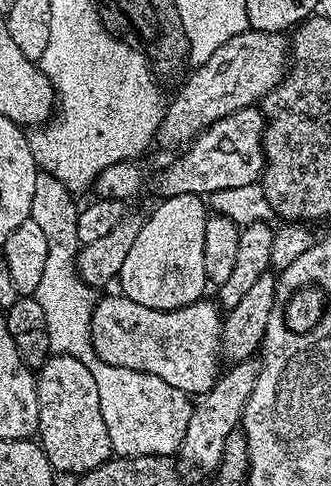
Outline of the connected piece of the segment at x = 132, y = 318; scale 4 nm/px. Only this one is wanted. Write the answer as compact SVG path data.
M123 293L98 298L93 307L93 316L89 322L89 336L93 342L95 353L107 365L115 365L123 369L135 369L143 373L151 373L159 377L159 381L167 381L167 385L175 385L184 395L200 397L208 393L217 383L219 368L223 363L221 353L221 324L223 311L216 302L202 297L196 303L180 307L174 311L147 309L147 305L139 305L139 301L131 301Z

